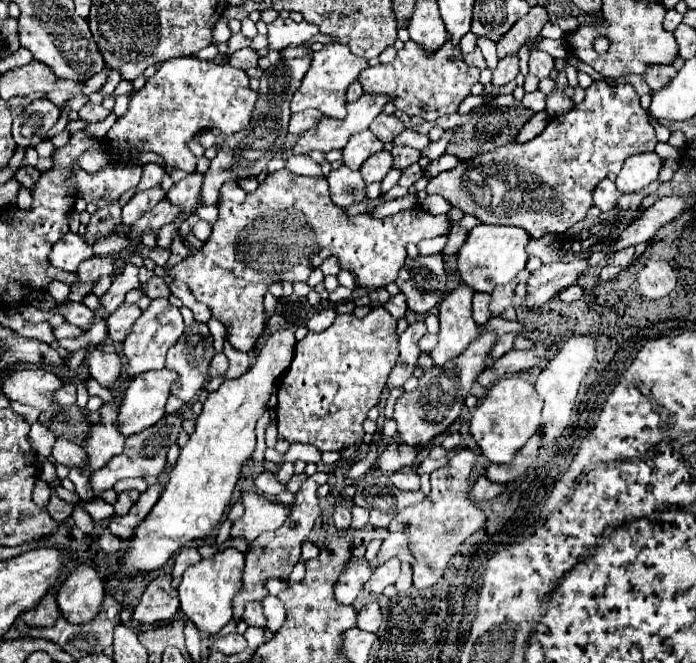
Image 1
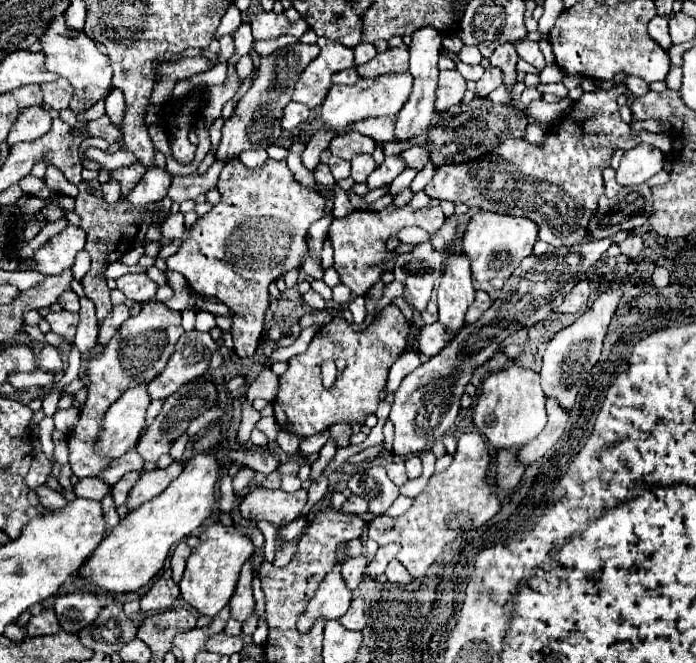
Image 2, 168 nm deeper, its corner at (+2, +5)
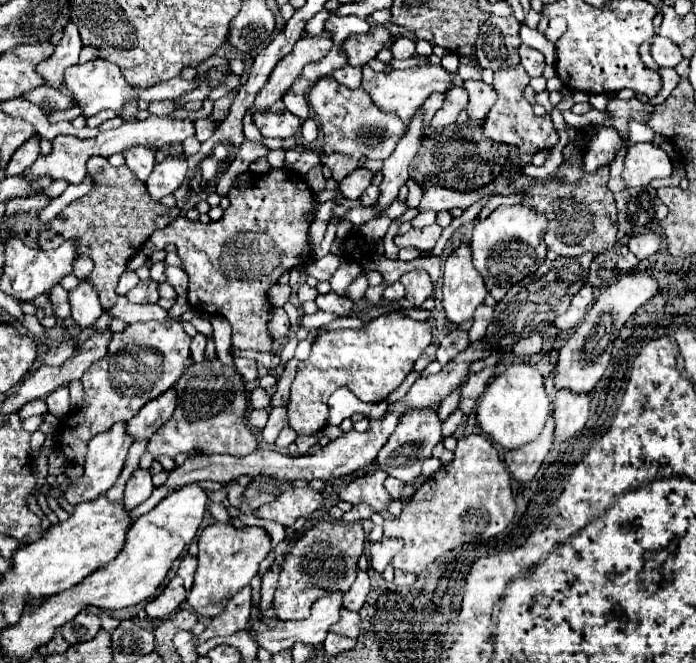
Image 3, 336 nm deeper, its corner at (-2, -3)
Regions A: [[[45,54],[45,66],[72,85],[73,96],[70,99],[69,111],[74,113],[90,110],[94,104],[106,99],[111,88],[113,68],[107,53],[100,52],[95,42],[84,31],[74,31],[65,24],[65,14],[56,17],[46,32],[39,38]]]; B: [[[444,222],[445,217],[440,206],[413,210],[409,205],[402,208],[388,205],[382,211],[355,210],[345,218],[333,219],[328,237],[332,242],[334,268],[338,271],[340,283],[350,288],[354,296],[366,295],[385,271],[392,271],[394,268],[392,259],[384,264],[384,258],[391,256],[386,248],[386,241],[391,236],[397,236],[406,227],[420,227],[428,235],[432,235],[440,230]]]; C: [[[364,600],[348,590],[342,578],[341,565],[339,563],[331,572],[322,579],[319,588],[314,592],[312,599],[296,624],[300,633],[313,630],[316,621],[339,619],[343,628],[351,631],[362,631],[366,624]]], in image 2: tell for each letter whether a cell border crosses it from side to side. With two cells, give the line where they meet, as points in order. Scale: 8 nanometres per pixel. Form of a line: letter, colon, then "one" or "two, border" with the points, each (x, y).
A: one
B: one
C: two, border (354, 594), (347, 610), (338, 618)

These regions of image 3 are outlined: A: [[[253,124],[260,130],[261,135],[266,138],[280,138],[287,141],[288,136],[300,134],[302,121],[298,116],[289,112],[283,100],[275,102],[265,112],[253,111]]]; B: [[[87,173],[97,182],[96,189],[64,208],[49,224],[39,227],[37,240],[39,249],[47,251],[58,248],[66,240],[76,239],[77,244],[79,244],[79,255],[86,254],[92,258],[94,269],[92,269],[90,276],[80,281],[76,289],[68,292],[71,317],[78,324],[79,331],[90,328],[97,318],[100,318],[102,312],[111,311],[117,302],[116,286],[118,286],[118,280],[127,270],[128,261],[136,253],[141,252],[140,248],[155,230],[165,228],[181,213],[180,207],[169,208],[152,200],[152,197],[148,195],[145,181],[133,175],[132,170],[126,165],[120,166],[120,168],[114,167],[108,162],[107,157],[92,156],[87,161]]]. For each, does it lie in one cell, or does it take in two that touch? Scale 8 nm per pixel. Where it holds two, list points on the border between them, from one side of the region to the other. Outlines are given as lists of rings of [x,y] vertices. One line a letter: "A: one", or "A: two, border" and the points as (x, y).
A: one
B: two, border (89, 277), (88, 281), (97, 293), (99, 304), (105, 310)

